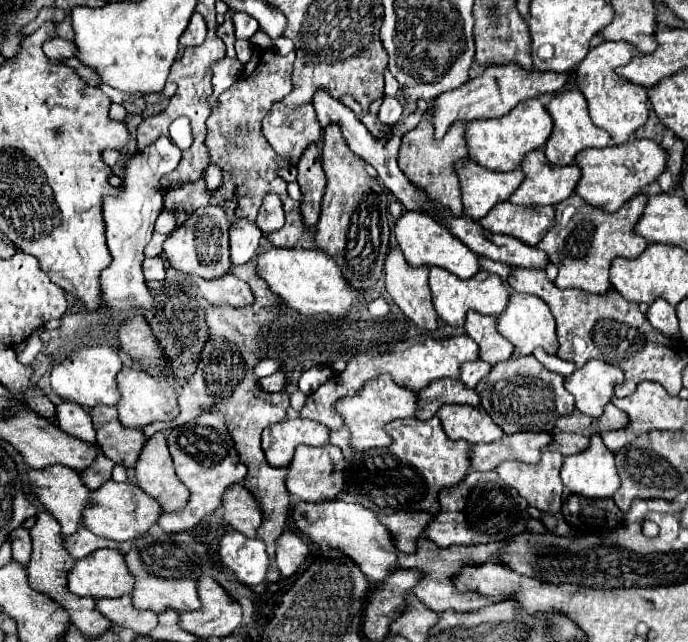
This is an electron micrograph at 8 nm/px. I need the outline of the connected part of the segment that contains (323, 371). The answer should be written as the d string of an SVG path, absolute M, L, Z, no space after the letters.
M312 367L308 371L302 373L302 377L298 379L298 389L306 395L314 393L320 385L324 385L328 379L332 377L332 369L330 367Z

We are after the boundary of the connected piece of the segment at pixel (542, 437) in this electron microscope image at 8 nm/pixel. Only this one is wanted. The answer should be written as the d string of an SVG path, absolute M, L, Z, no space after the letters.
M514 433L494 443L476 443L470 447L470 469L490 471L502 461L540 461L540 449L550 443L550 433Z

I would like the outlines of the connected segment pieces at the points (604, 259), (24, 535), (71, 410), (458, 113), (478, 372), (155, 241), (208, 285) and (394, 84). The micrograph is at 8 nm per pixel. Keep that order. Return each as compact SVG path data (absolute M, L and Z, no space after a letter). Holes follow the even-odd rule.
M638 193L626 201L618 211L608 213L586 205L578 195L564 199L556 207L556 225L542 237L536 249L544 251L548 259L558 267L554 285L558 289L582 289L592 295L602 295L610 287L610 263L616 257L634 259L646 249L646 241L632 233L638 217L646 207L646 195ZM568 209L568 213L564 211Z
M18 527L10 533L10 545L12 545L12 559L26 565L30 561L32 553L32 539L30 531L26 527Z
M62 399L62 403L56 405L56 415L58 415L58 427L64 433L68 433L80 441L86 441L90 445L96 443L96 431L92 427L90 415L84 407L80 407L74 401Z
M510 63L510 65L490 65L484 69L482 75L470 79L466 85L462 85L462 89L454 89L454 91L446 91L440 97L432 99L432 123L434 123L434 139L442 139L444 133L448 131L448 127L454 121L474 121L474 119L492 119L492 117L502 117L506 113L510 113L510 109L514 109L514 105L518 105L520 101L526 99L534 99L538 95L544 93L556 93L560 91L568 81L568 75L564 73L540 73L540 71L526 71L520 69L518 65Z
M468 361L466 365L460 365L460 381L466 387L476 387L476 383L490 371L490 365L486 365L486 361Z
M154 233L154 237L152 237L152 241L148 243L148 247L146 247L146 255L148 257L154 257L154 255L160 255L164 249L162 249L162 243L166 241L166 237L168 235L162 235L162 233Z
M234 275L218 277L218 281L206 281L206 279L194 279L200 287L200 293L214 305L232 305L232 307L246 307L254 303L252 289L236 279Z
M386 70L384 73L384 82L385 95L395 97L400 91L400 86L395 77L388 70Z

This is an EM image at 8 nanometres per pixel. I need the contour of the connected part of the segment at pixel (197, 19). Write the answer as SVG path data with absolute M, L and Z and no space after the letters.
M194 13L190 19L190 25L186 27L186 33L182 33L182 37L180 37L180 45L184 45L184 47L202 45L204 39L206 39L206 21L200 13Z

